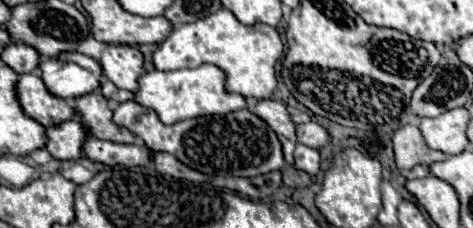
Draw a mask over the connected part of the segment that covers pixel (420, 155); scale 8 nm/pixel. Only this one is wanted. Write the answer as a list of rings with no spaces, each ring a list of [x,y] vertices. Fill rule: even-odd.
[[[406,124],[406,126],[398,128],[392,136],[392,142],[394,142],[398,170],[410,170],[416,164],[432,164],[446,156],[446,154],[440,154],[440,152],[428,148],[422,132],[414,124]]]

